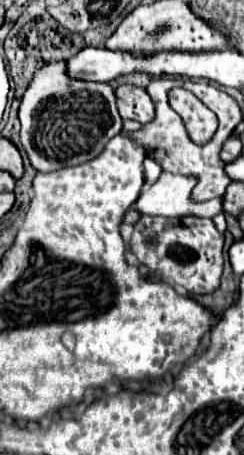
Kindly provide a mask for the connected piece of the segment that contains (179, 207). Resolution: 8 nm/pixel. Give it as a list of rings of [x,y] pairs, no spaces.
[[[161,172],[157,182],[139,196],[135,208],[147,216],[165,216],[165,218],[183,218],[199,216],[213,218],[223,210],[223,200],[193,202],[190,195],[197,180],[192,176],[182,176]]]

